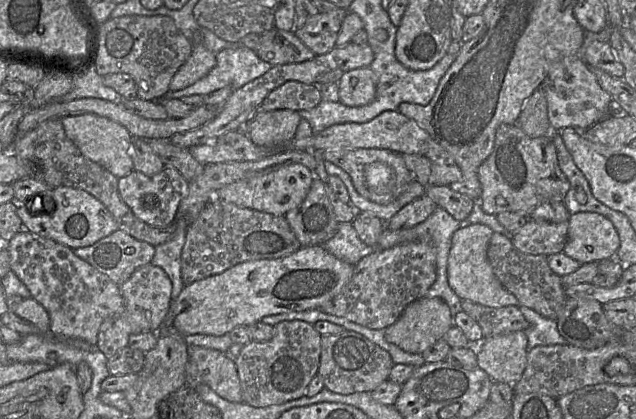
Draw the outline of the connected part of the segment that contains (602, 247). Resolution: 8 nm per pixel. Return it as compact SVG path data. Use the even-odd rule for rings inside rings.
M578 212L568 220L567 241L563 249L581 264L615 258L620 246L612 222L596 212Z

